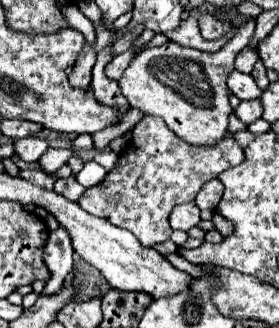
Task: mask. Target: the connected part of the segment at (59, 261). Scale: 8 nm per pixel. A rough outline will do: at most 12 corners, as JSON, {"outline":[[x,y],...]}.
{"outline":[[62,228],[48,234],[42,260],[52,294],[74,264],[72,244]]}

